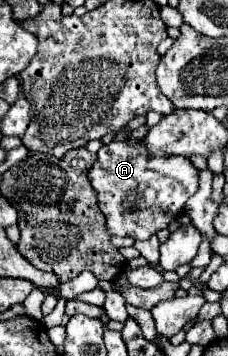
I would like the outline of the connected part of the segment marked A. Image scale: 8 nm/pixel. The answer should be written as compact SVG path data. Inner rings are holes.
M125 141L119 143L109 143L99 149L99 157L95 165L89 171L89 179L93 189L97 191L97 203L101 213L105 215L105 227L111 235L119 237L133 237L139 241L147 241L151 235L155 235L159 229L165 229L173 219L177 219L183 213L183 207L191 195L195 195L199 187L199 171L193 167L193 163L185 157L171 155L171 157L149 157L145 149L141 147L143 143L133 143L127 145ZM123 203L145 203L143 207L129 207Z

